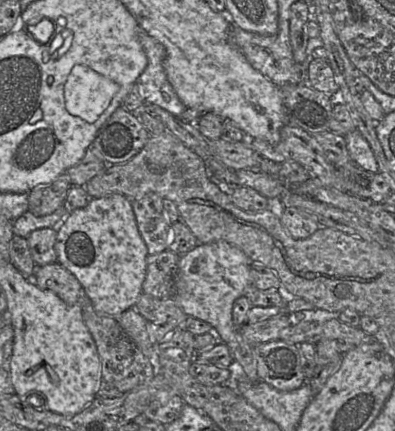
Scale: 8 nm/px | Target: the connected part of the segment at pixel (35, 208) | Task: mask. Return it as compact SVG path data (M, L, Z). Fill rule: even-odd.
M61 174L49 184L32 189L28 198L28 211L35 216L46 216L64 205L66 195L71 188L68 174Z

